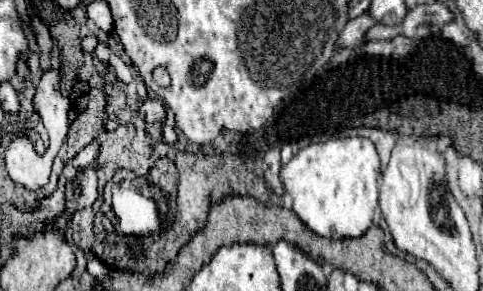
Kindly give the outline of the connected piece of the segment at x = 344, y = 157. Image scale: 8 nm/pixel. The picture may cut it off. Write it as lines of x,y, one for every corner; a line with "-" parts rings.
363,137
335,138
303,147
287,165
281,167
285,191
293,197
293,211
317,235
357,237
363,235
379,207
379,157
375,145

